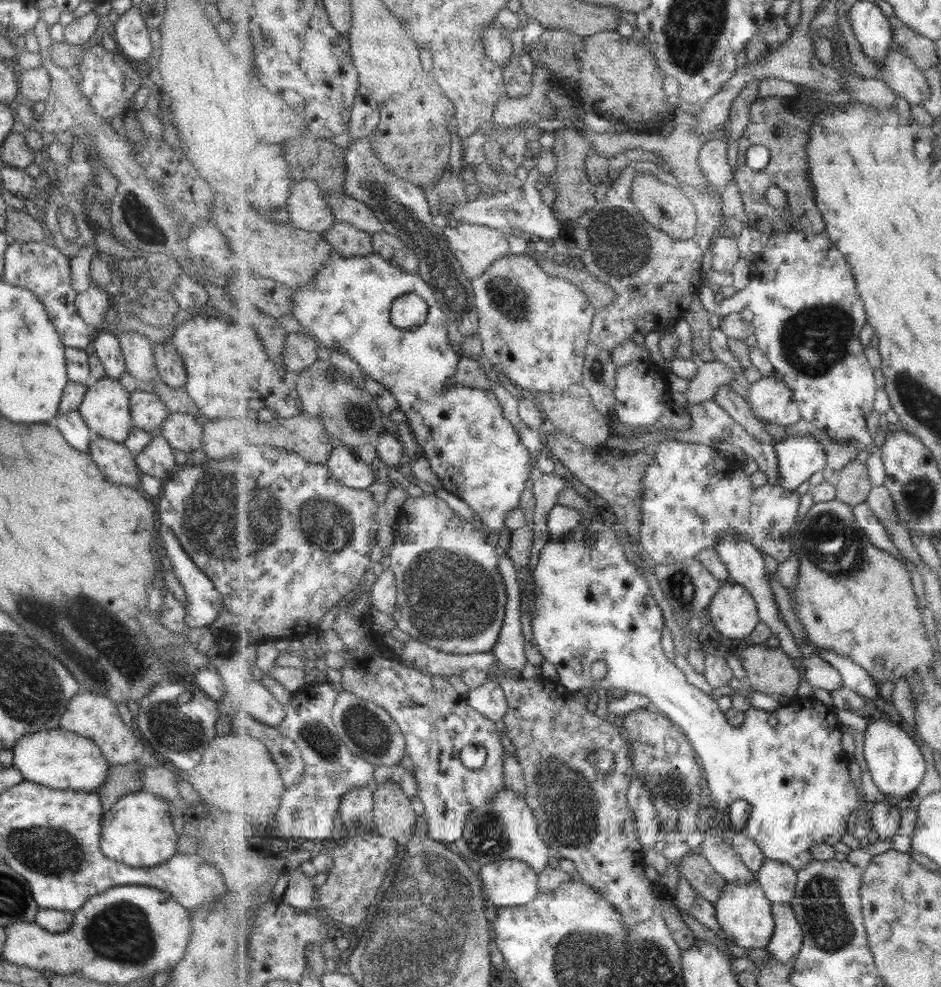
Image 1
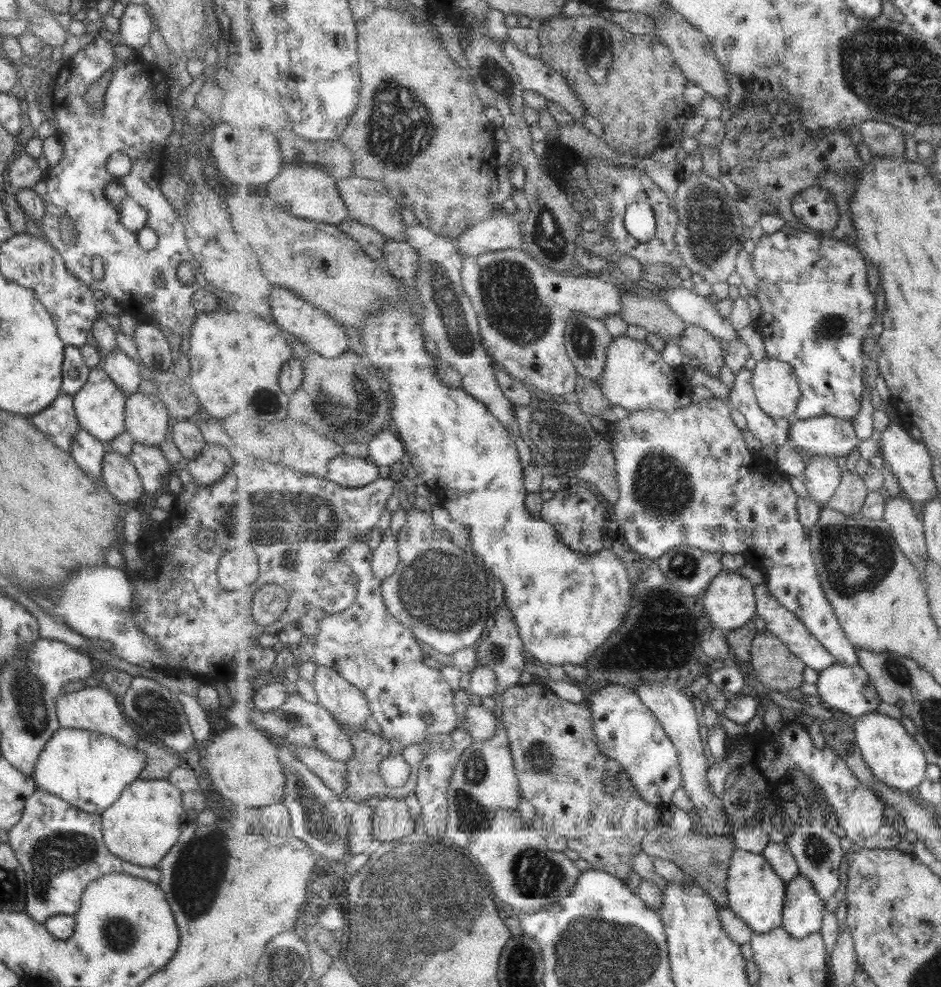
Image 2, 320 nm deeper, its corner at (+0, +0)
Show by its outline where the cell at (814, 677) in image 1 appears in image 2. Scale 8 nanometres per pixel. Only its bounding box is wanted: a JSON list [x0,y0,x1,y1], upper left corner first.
[818,664,883,717]

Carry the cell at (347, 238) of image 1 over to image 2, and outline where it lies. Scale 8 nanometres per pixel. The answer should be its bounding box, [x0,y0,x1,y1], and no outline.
[339,217,387,262]

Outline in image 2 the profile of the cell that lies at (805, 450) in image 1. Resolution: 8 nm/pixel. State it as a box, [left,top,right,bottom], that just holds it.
[790,416,861,457]

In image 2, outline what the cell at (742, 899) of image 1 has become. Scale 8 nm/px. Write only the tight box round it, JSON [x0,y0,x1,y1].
[728,848,787,934]

